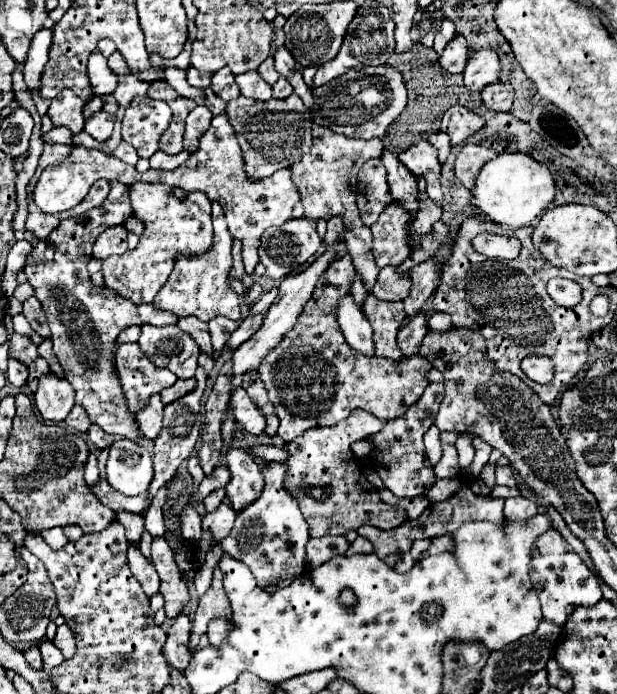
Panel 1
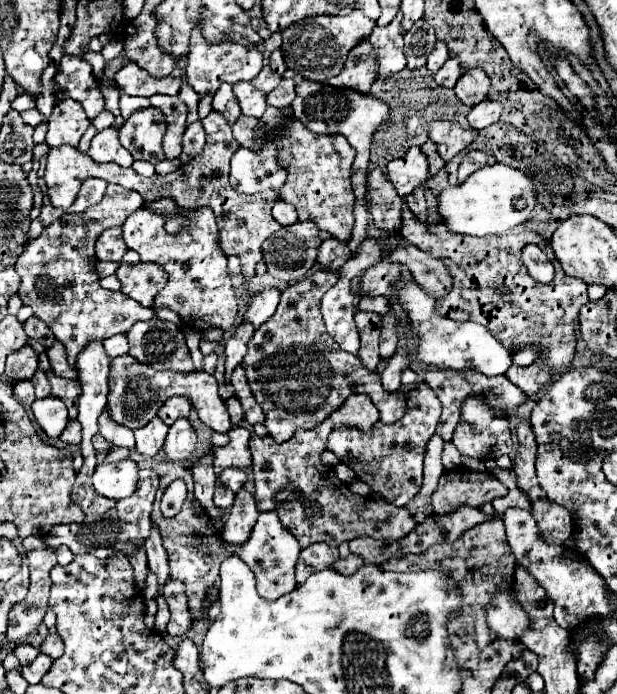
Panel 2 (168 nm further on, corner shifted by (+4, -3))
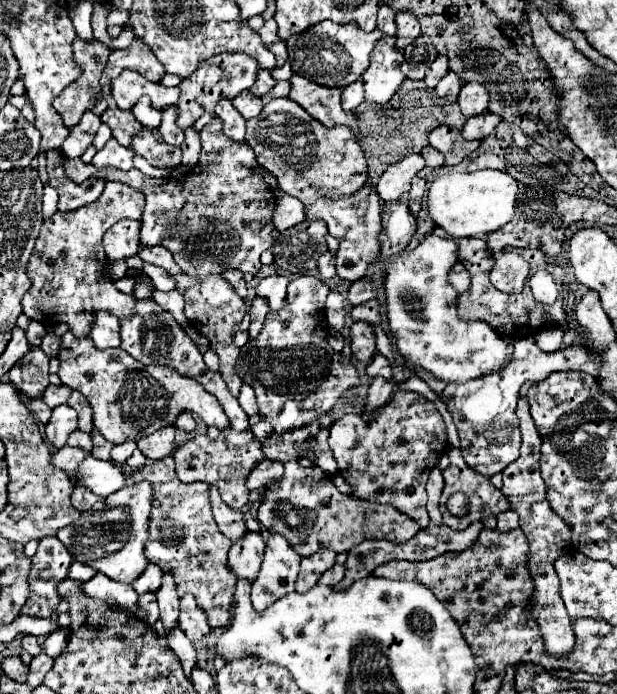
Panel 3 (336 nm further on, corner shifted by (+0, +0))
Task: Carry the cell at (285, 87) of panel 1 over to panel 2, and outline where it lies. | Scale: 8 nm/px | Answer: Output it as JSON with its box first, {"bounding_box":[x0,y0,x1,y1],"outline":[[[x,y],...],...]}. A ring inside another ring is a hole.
{"bounding_box":[266,82,296,108],"outline":[[[288,82],[288,84],[280,84],[278,88],[274,88],[266,96],[266,102],[268,102],[268,106],[274,106],[274,108],[288,108],[294,98],[296,98],[294,82]]]}

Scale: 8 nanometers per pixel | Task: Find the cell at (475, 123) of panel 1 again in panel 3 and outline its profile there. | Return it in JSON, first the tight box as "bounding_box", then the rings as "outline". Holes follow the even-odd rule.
{"bounding_box":[430,125,480,165],"outline":[[[440,125],[434,131],[430,131],[430,145],[446,157],[446,165],[456,165],[474,149],[478,149],[480,141],[466,141],[460,135],[460,129]]]}

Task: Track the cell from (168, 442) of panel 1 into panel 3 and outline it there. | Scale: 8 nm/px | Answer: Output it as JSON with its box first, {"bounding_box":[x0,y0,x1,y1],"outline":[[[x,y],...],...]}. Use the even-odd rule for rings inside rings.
{"bounding_box":[56,481,152,583],"outline":[[[148,481],[132,483],[130,487],[112,493],[106,501],[96,503],[90,511],[82,513],[80,521],[60,529],[56,537],[66,545],[76,561],[108,575],[110,579],[132,583],[144,571],[144,565],[148,565],[144,543],[148,539],[152,503],[152,485]]]}

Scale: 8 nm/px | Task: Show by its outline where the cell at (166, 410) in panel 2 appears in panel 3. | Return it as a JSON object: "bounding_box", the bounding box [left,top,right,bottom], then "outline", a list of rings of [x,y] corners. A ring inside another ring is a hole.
{"bounding_box":[174,411,194,431],"outline":[[[182,411],[178,417],[176,417],[176,421],[174,421],[174,427],[176,429],[180,429],[180,431],[192,431],[194,429],[194,419],[192,419],[192,413],[188,413],[188,411]]]}

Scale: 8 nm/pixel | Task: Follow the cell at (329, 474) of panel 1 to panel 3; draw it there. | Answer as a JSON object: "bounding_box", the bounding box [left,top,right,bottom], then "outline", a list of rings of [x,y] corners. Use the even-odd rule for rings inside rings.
{"bounding_box":[258,413,420,557],"outline":[[[324,413],[316,421],[292,429],[284,435],[262,433],[262,453],[270,461],[280,461],[284,465],[284,475],[278,481],[272,481],[264,489],[264,499],[258,507],[258,521],[268,529],[282,533],[288,543],[294,545],[296,553],[300,557],[308,557],[316,553],[318,549],[332,549],[336,553],[350,551],[354,545],[366,539],[386,539],[394,543],[406,543],[410,537],[414,537],[420,529],[418,521],[412,517],[406,517],[392,505],[380,505],[372,501],[358,499],[354,495],[342,495],[336,485],[318,469],[304,469],[300,465],[300,445],[308,441],[310,437],[318,435],[322,429],[330,429],[332,425],[332,413]],[[308,473],[316,473],[308,481]]]}

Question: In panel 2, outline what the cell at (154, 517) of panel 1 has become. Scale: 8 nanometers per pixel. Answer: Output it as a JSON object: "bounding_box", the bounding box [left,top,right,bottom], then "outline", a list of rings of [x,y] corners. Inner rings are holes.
{"bounding_box":[144,526,170,596],"outline":[[[152,526],[152,534],[150,538],[146,540],[144,544],[146,548],[146,554],[148,554],[148,566],[150,570],[156,574],[158,578],[158,596],[162,596],[162,590],[164,590],[164,584],[170,580],[170,568],[168,568],[168,558],[166,558],[166,552],[162,548],[162,540],[160,540],[160,534],[158,530]]]}

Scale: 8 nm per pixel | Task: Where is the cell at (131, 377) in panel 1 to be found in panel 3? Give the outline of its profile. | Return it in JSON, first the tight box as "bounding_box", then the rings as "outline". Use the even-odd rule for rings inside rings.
{"bounding_box":[58,333,230,443],"outline":[[[68,333],[62,335],[58,351],[60,371],[58,377],[70,389],[80,391],[94,409],[94,427],[110,441],[124,443],[126,439],[138,439],[150,435],[164,425],[172,425],[176,413],[182,409],[202,417],[206,425],[214,425],[220,431],[230,427],[226,413],[220,409],[218,399],[204,389],[196,379],[180,375],[172,367],[142,365],[124,349],[98,351],[90,337],[74,339]]]}

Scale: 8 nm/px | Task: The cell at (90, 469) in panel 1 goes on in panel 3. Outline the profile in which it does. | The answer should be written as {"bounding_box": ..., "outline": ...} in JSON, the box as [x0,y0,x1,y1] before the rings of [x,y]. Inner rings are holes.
{"bounding_box":[52,445,86,475],"outline":[[[66,445],[66,447],[62,447],[62,449],[58,449],[58,451],[54,453],[52,463],[54,463],[56,467],[64,469],[68,475],[72,475],[72,471],[78,469],[78,465],[84,461],[84,457],[86,457],[86,453],[82,453],[80,447],[68,447],[68,445]]]}

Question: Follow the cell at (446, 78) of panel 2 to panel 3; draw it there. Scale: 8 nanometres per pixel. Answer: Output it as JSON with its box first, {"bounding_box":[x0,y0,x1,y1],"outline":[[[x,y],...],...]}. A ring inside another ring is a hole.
{"bounding_box":[436,71,462,101],"outline":[[[448,71],[448,75],[442,77],[440,83],[436,85],[436,95],[438,97],[446,97],[450,101],[456,101],[456,97],[460,93],[460,87],[462,87],[460,77],[454,71]]]}

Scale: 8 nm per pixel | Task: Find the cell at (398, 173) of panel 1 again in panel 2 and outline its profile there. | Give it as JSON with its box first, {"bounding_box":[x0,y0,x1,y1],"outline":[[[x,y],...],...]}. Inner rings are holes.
{"bounding_box":[400,204,588,396],"outline":[[[406,204],[402,208],[402,216],[404,220],[400,236],[410,244],[418,246],[420,250],[432,256],[440,256],[452,272],[454,278],[452,292],[446,298],[436,300],[436,310],[442,316],[450,320],[462,320],[462,322],[472,320],[482,324],[512,354],[518,352],[524,344],[538,344],[544,348],[542,358],[532,366],[508,368],[506,378],[514,386],[518,386],[528,396],[536,396],[540,388],[548,386],[554,380],[554,374],[568,370],[572,356],[576,352],[578,312],[584,304],[588,304],[588,294],[586,294],[588,286],[582,280],[568,276],[560,268],[560,262],[556,260],[552,248],[536,232],[476,238],[476,236],[452,234],[442,222],[440,224],[418,222],[416,216],[412,216],[412,212],[406,208]],[[526,244],[536,244],[548,254],[550,262],[556,268],[554,280],[550,284],[540,284],[528,274],[520,258],[522,248]]]}

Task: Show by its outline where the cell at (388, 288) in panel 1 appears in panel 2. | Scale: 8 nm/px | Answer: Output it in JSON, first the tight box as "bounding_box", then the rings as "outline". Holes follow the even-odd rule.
{"bounding_box":[358,296,388,314],"outline":[[[376,296],[376,298],[362,298],[358,304],[358,310],[362,312],[374,312],[374,314],[388,314],[388,300],[384,296]]]}

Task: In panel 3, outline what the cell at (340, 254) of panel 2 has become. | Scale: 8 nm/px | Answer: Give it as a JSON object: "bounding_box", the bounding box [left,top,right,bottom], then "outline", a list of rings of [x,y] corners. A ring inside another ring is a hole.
{"bounding_box":[318,251,336,279],"outline":[[[326,251],[326,253],[320,257],[318,269],[320,269],[320,275],[322,275],[324,279],[330,279],[330,277],[336,275],[336,259],[334,259],[334,257],[336,257],[336,255],[330,253],[330,251]]]}

